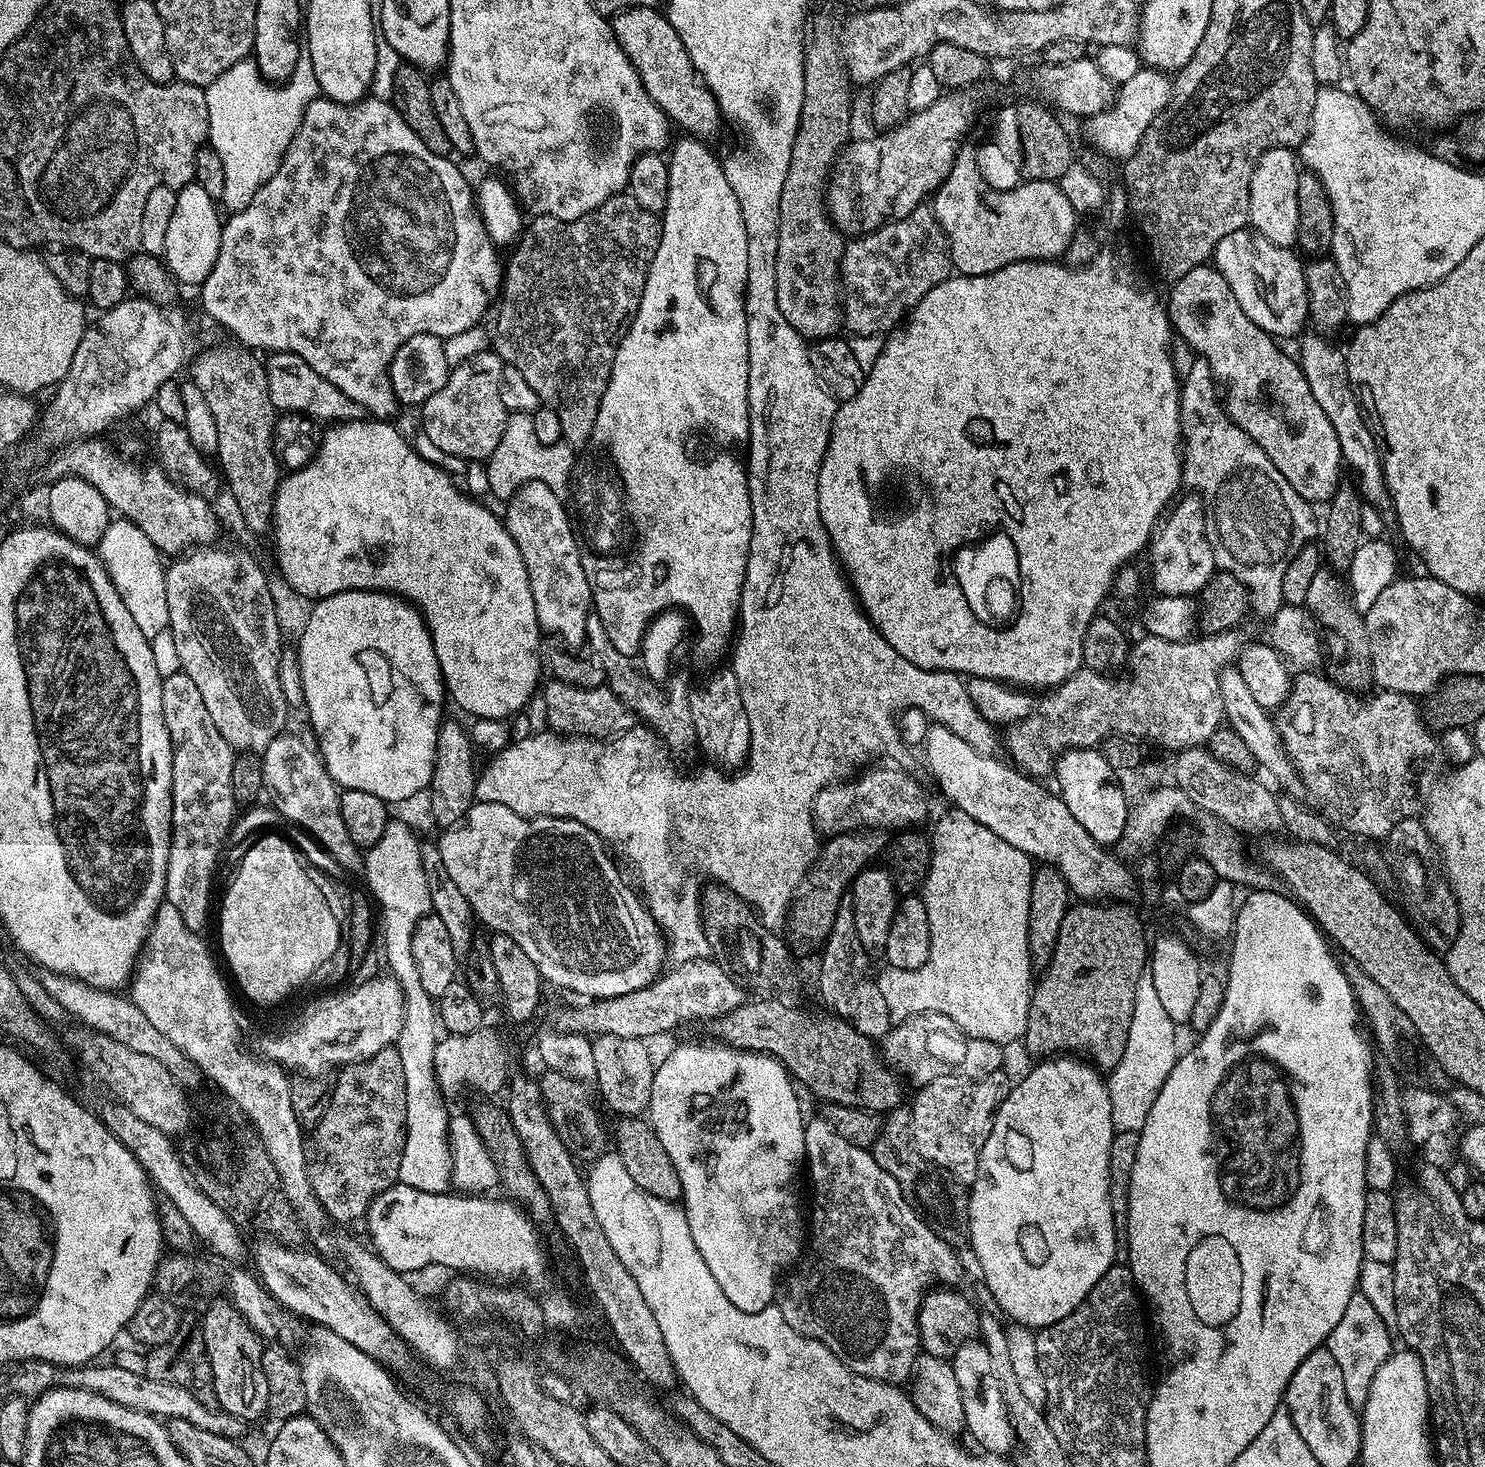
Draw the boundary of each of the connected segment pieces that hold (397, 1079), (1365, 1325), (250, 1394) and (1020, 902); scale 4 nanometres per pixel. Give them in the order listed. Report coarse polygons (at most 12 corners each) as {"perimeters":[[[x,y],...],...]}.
{"perimeters":[[[393,1046],[339,1069],[306,1144],[325,1217],[363,1221],[399,1181]],[[1359,1290],[1326,1347],[1363,1409],[1393,1333]],[[227,1300],[204,1312],[204,1342],[223,1411],[268,1411],[265,1341]],[[1034,868],[922,889],[930,958],[875,981],[899,1022],[946,1014],[1023,1037],[1034,987]]]}

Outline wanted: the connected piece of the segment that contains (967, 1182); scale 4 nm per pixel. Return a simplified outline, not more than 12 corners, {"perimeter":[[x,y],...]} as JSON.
{"perimeter":[[1001,1070],[915,1089],[912,1145],[957,1185],[1014,1087]]}

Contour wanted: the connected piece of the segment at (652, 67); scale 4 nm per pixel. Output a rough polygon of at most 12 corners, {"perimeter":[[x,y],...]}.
{"perimeter":[[626,8],[616,43],[646,94],[687,135],[722,125],[667,15]]}

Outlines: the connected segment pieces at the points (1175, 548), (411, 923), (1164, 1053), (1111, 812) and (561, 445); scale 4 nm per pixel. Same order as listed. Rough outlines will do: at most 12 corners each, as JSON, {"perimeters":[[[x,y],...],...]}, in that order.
{"perimeters":[[[1184,495],[1150,541],[1152,584],[1195,597],[1218,570],[1204,502]],[[389,819],[362,876],[389,942],[432,912],[418,836]],[[1151,975],[1106,1076],[1112,1126],[1143,1132],[1178,1059]],[[1096,748],[1057,757],[1061,800],[1102,846],[1124,837],[1130,806]],[[511,413],[484,468],[506,502],[540,481],[562,494],[575,449],[545,446],[529,413]]]}

